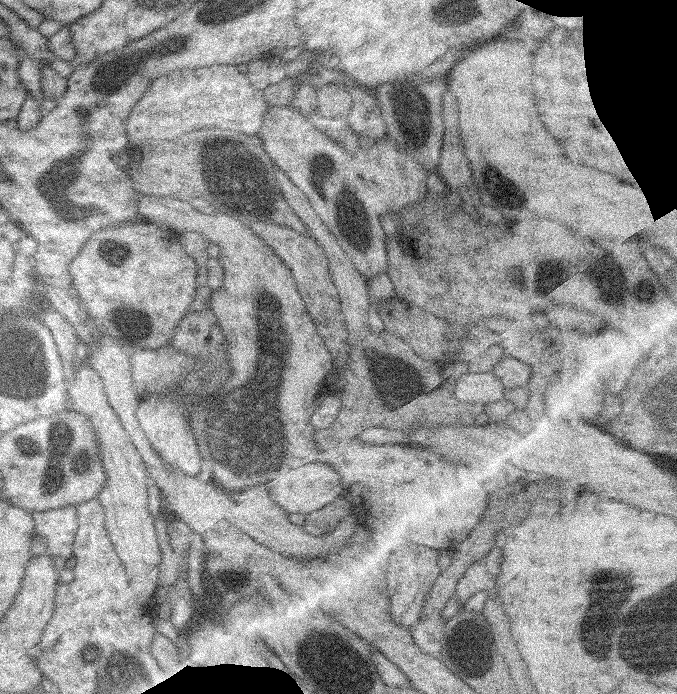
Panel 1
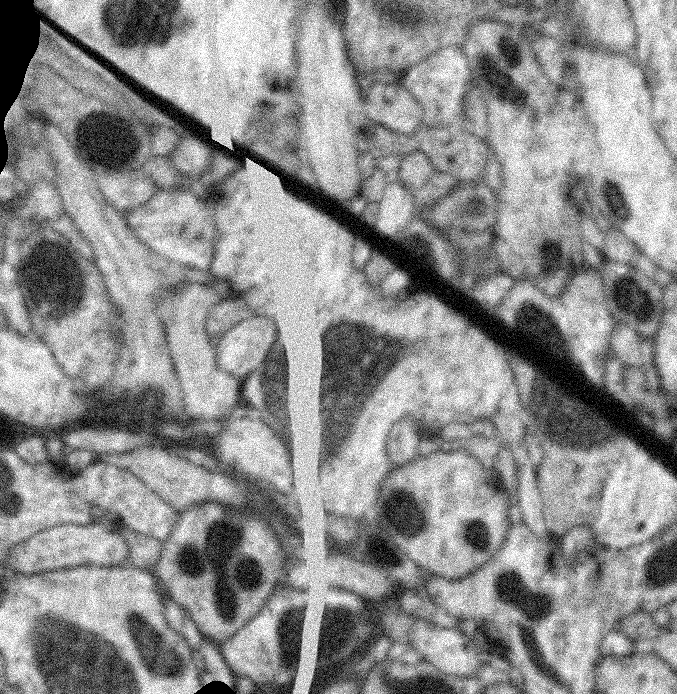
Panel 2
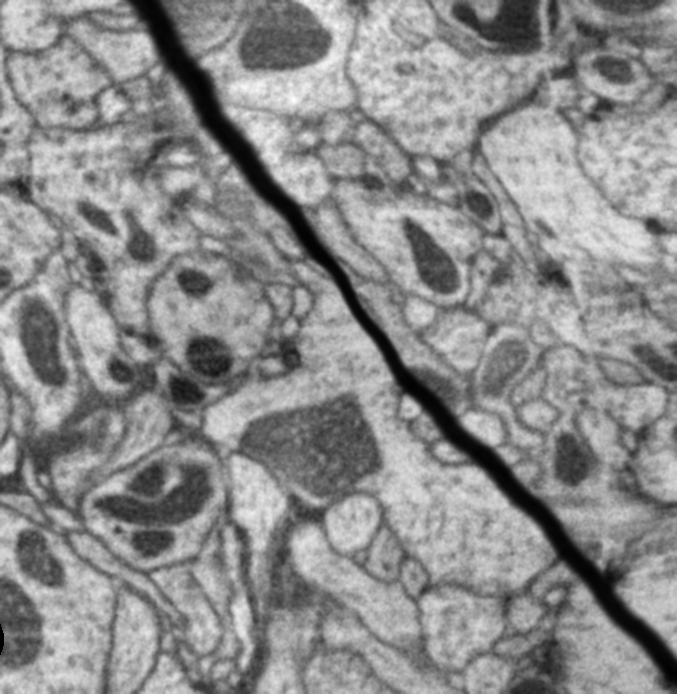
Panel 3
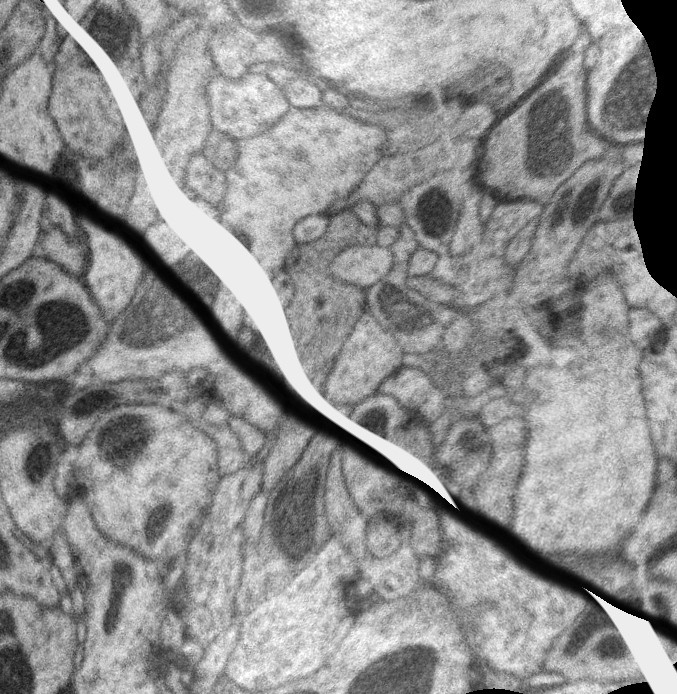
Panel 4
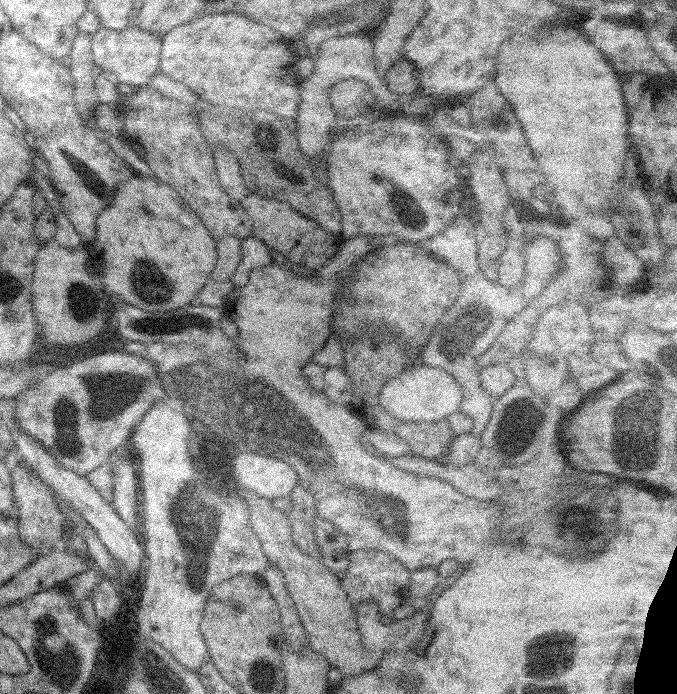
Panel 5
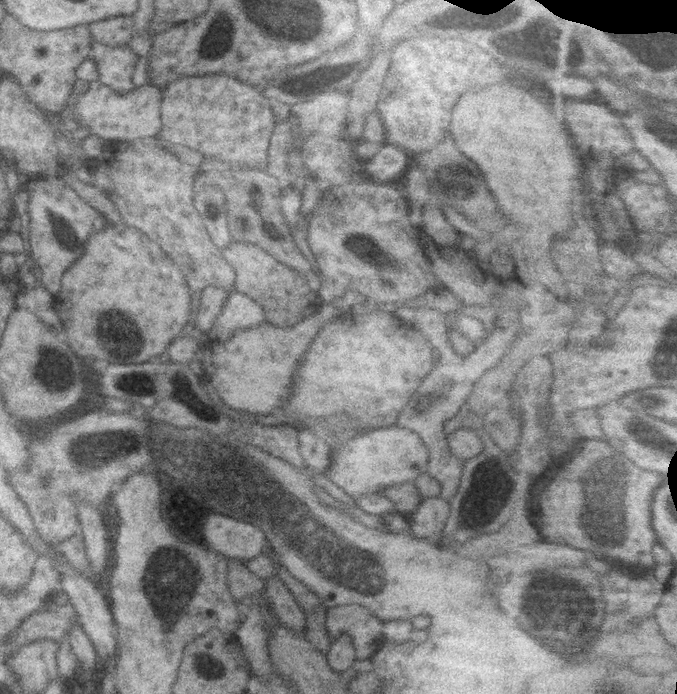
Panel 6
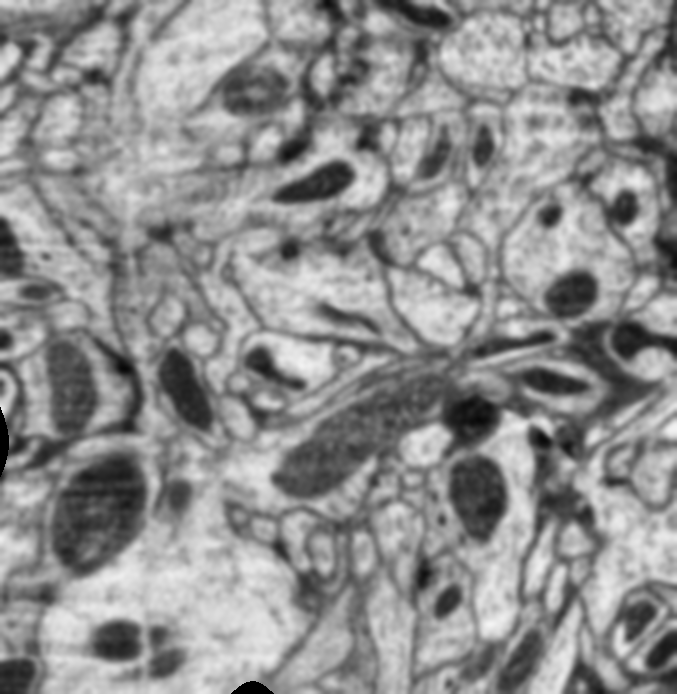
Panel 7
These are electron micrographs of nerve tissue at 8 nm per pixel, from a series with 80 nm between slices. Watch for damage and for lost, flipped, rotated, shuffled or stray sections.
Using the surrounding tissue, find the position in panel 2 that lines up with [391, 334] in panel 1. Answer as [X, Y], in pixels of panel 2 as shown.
[456, 270]

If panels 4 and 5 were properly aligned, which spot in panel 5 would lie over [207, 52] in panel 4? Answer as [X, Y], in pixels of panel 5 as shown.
[355, 645]

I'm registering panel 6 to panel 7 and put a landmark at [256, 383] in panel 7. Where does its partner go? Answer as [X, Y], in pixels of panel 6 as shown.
[404, 488]

